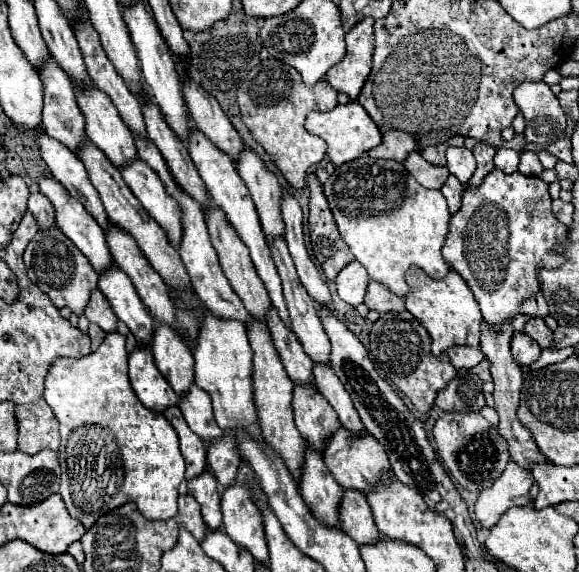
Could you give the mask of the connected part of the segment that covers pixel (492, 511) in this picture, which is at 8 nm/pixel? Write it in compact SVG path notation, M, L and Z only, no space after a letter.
M513 461L505 467L503 475L493 483L493 487L479 493L475 503L475 515L483 529L491 529L499 517L515 507L515 505L529 505L529 489L535 483L531 471L521 469Z

